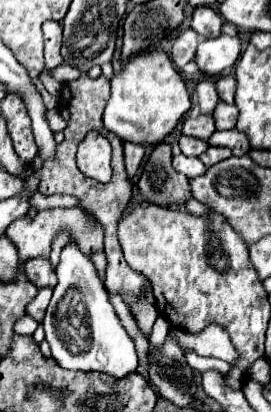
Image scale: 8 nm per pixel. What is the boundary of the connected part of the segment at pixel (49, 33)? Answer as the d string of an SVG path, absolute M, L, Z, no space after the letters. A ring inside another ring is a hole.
M46 21L42 25L44 31L44 59L46 59L46 69L52 71L58 65L62 65L62 55L60 55L60 45L62 45L62 25L56 21Z

